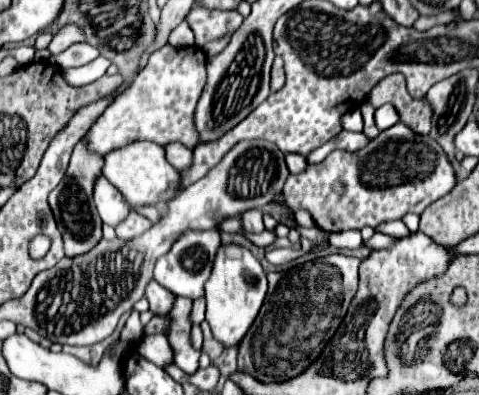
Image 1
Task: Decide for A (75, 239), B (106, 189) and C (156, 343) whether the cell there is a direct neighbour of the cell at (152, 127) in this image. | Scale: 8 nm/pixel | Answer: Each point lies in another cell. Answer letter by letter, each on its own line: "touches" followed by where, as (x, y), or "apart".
A: touches (91, 151)
B: apart
C: apart

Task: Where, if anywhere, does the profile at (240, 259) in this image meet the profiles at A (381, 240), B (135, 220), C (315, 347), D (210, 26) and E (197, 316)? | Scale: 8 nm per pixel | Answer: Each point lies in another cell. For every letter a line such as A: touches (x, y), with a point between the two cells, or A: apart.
A: apart
B: apart
C: touches (258, 312)
D: apart
E: touches (204, 308)

